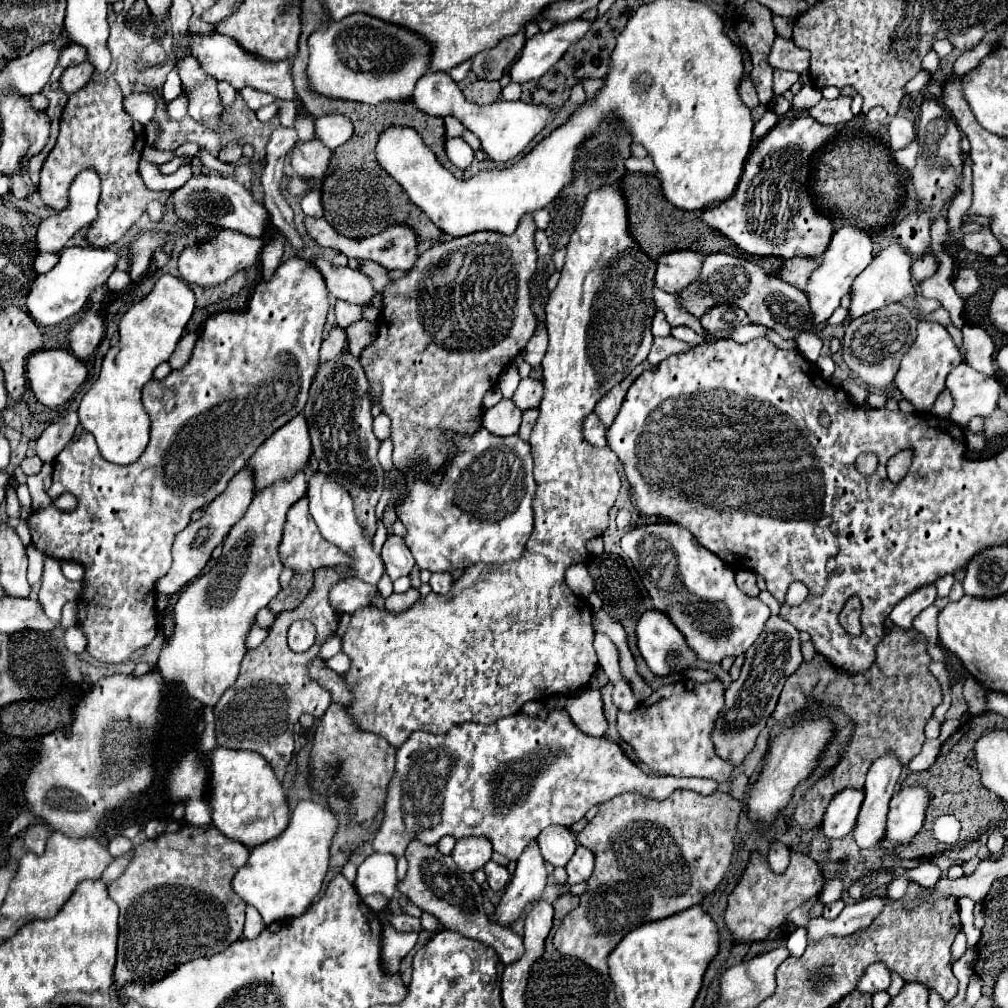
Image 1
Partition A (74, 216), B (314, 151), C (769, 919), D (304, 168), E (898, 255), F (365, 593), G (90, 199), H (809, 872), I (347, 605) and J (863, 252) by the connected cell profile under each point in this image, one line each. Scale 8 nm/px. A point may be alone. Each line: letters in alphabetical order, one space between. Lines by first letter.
A G
B D
C H
E
F I
J

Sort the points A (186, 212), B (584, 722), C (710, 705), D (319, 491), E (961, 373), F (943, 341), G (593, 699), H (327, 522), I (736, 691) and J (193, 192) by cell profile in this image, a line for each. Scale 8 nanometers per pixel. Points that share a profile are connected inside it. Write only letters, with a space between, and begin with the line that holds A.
A J
B G
C
D H
E
F
I

